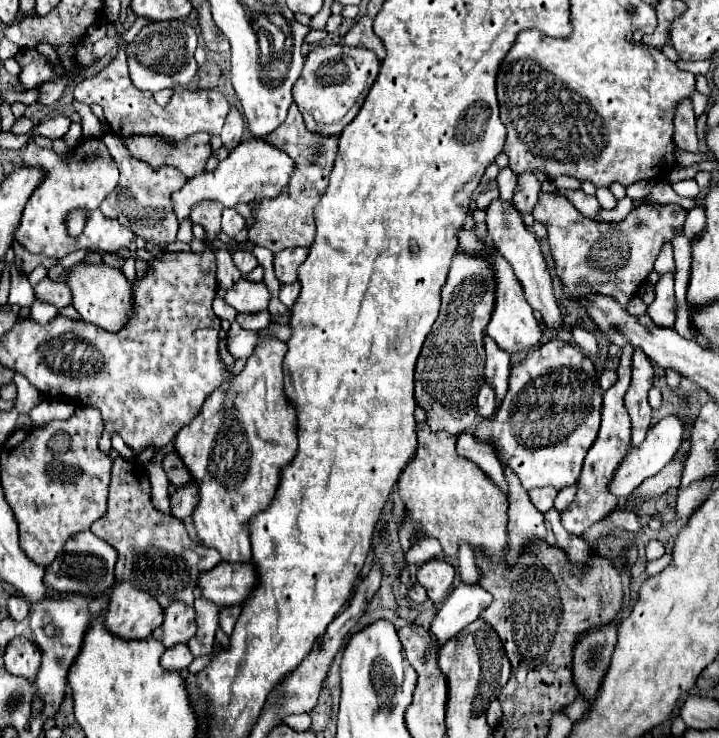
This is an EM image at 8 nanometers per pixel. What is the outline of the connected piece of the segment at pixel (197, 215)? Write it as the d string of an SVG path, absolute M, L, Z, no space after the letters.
M199 202L195 210L191 210L190 219L207 230L207 240L211 242L215 234L221 230L221 212L225 206L219 206L219 202Z

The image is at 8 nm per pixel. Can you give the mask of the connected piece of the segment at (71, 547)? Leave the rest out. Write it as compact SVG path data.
M85 530L69 538L69 542L57 554L55 562L47 568L47 574L43 580L45 580L45 586L49 586L49 590L61 592L61 594L67 594L67 592L101 594L115 580L113 576L115 562L117 562L117 550L111 544L103 542L99 536L95 536L91 530Z

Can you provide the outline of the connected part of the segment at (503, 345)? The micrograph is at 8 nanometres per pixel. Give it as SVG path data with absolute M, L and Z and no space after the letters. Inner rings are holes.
M461 230L459 232L459 244L461 244L461 250L467 252L467 254L475 254L475 256L485 256L495 272L495 280L497 280L497 300L495 300L495 312L493 312L493 318L487 326L487 334L497 342L497 346L501 350L505 350L509 356L515 356L515 354L527 354L531 350L537 348L539 340L541 340L541 334L543 334L543 328L541 324L535 320L533 316L533 308L529 306L529 302L525 300L523 296L523 286L519 284L519 280L515 278L513 274L513 268L509 266L509 262L491 246L483 244L471 230Z

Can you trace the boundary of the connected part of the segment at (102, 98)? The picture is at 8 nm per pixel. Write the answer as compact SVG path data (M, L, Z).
M119 48L117 58L103 68L99 74L77 82L75 100L83 104L99 104L105 112L109 128L117 136L131 136L131 134L159 134L169 140L185 140L195 132L219 134L223 128L225 116L229 112L229 102L219 90L175 90L169 104L163 108L153 100L153 94L141 92L133 86L127 70L127 60L123 48Z

